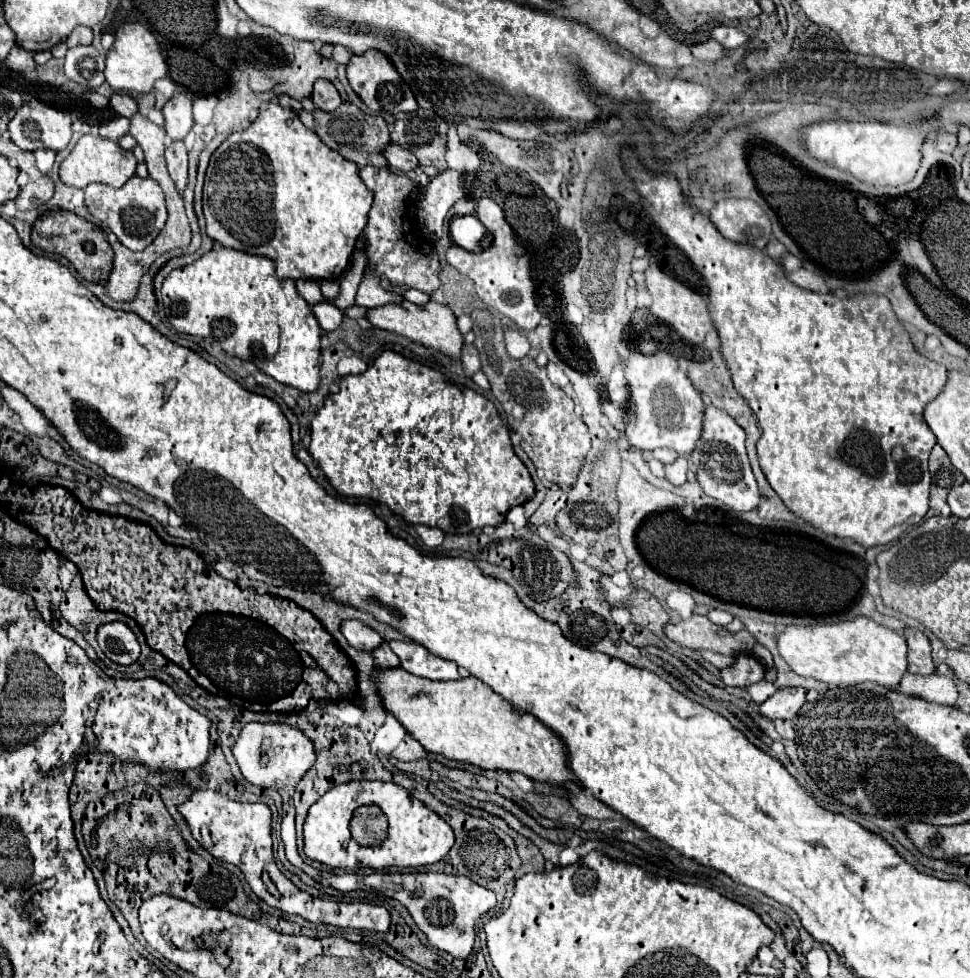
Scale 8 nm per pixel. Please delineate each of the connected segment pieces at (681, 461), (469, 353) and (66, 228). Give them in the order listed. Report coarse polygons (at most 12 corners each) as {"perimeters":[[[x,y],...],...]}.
{"perimeters":[[[678,458],[666,466],[666,478],[674,486],[686,482],[688,460]],[[464,344],[462,366],[470,378],[480,370],[480,356],[474,346]],[[46,210],[32,242],[106,284],[106,232],[72,212]]]}

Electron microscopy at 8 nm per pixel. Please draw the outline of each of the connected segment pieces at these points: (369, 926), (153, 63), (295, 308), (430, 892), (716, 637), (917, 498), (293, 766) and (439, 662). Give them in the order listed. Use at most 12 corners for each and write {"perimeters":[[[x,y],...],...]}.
{"perimeters":[[[194,790],[178,812],[268,906],[386,932],[390,912],[300,892],[276,868],[265,803]],[[122,24],[106,54],[116,92],[146,94],[168,66],[156,38]],[[270,258],[172,270],[164,312],[280,384],[320,384],[322,328]],[[438,872],[358,876],[428,942],[468,958],[494,892]],[[708,616],[670,620],[664,634],[692,650],[750,652],[748,630],[736,634]],[[622,150],[710,288],[760,468],[826,534],[930,510],[946,368],[788,282]],[[246,724],[234,754],[250,784],[286,792],[316,760],[286,724]],[[390,640],[406,672],[428,680],[458,680],[454,662],[420,644]]]}

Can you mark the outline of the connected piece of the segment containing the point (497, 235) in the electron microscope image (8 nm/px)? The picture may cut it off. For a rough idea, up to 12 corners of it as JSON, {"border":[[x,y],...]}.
{"border":[[480,198],[492,230],[478,254],[452,244],[446,260],[474,280],[486,306],[520,330],[542,314],[530,255],[502,208]]}

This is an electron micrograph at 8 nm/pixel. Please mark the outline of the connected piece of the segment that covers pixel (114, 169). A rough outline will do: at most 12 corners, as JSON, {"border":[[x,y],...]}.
{"border":[[82,136],[60,166],[66,186],[124,186],[136,158],[118,142]]}

